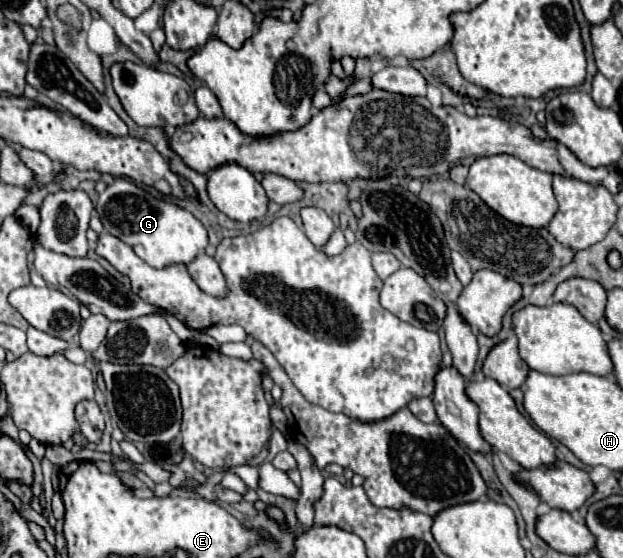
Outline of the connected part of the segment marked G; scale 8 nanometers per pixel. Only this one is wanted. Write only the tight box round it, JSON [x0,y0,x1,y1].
[95,177,207,269]

